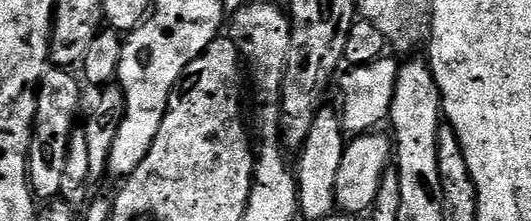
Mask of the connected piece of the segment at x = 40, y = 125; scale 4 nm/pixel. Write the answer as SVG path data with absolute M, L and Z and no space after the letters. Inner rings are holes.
M51 66L44 72L43 81L39 84L35 126L31 130L31 145L27 155L27 180L31 184L32 193L43 202L54 201L61 193L61 174L65 174L67 147L71 133L76 131L75 119L83 104L80 81L77 76L75 81L74 75L74 71Z

